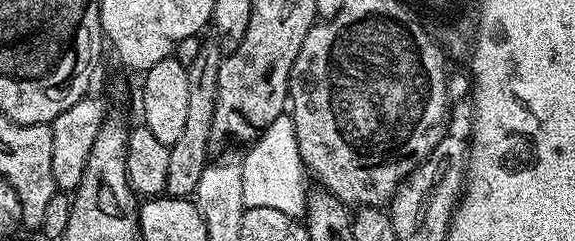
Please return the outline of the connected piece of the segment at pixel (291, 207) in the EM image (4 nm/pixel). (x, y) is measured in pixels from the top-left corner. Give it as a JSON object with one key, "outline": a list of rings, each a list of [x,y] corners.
{"outline":[[[283,116],[272,120],[272,124],[268,124],[268,128],[254,139],[247,150],[250,151],[247,152],[246,159],[241,159],[240,162],[245,209],[276,208],[276,212],[284,212],[288,216],[301,219],[306,212],[308,171],[302,165],[293,117]]]}

